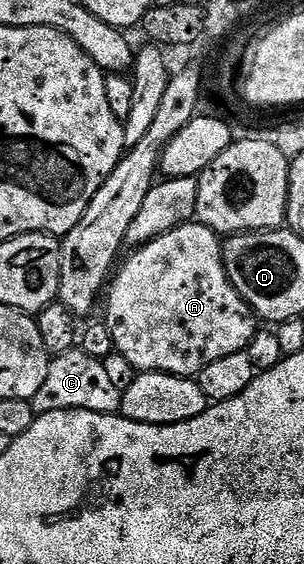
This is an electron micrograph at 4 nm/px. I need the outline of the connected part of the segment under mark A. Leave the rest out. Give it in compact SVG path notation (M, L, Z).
M197 222L182 224L176 230L172 230L155 240L148 241L141 248L133 249L129 255L130 257L126 261L124 261L125 259L121 261L121 264L123 263L122 269L120 269L120 264L117 271L113 273L112 283L109 285L108 295L105 297L105 300L107 300L104 322L114 339L114 347L117 355L124 357L135 370L139 373L167 372L170 376L194 378L197 377L200 370L204 370L204 366L216 362L219 358L228 358L228 354L236 354L237 352L244 352L249 349L255 332L259 331L260 324L250 305L244 302L244 298L240 298L240 294L232 286L232 282L226 273L226 267L222 265L222 240L220 239L219 233Z

